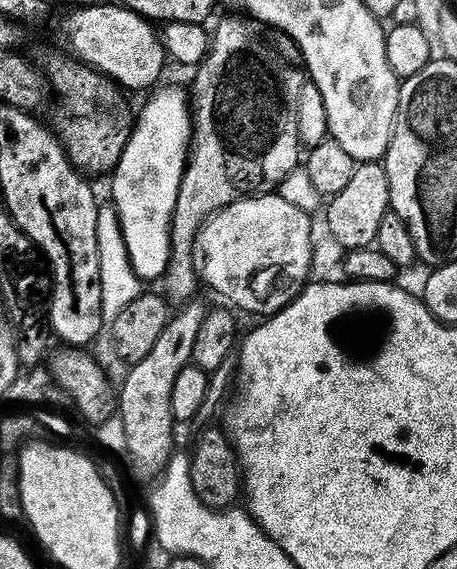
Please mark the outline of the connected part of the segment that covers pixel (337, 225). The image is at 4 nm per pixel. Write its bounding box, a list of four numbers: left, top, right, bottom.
[326,160,390,250]

